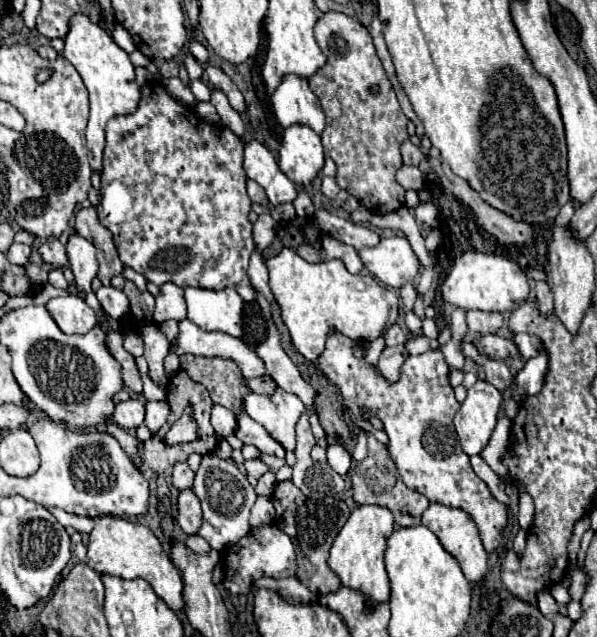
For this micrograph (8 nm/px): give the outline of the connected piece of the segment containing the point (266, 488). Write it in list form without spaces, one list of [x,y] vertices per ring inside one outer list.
[[[268,471],[268,473],[264,473],[264,475],[258,479],[258,483],[256,483],[256,493],[270,497],[272,491],[274,491],[274,487],[276,487],[276,477],[274,477],[272,471]]]

